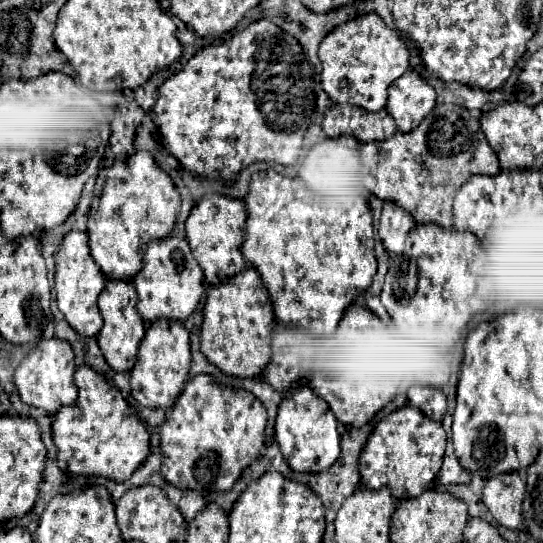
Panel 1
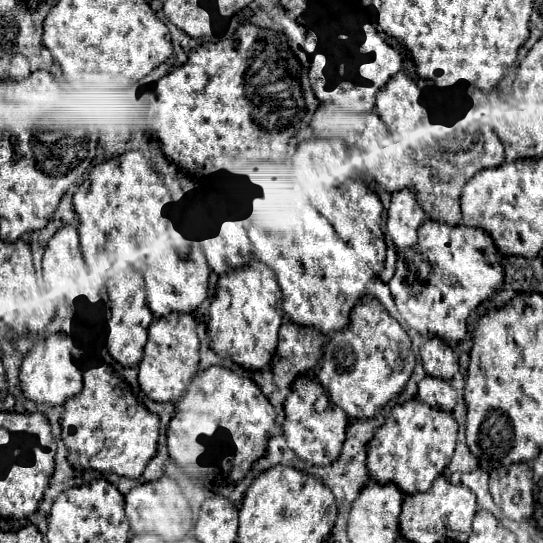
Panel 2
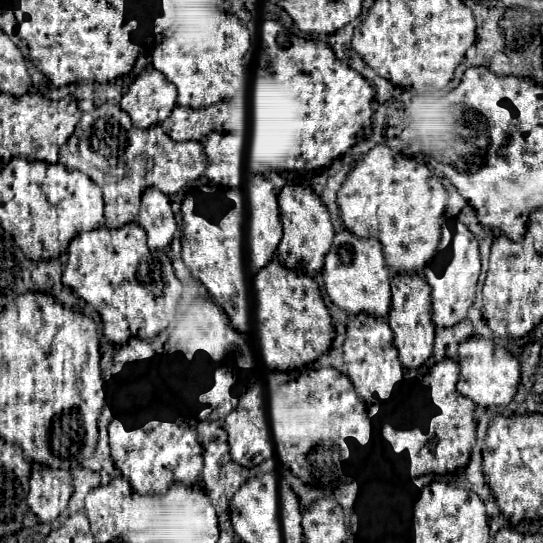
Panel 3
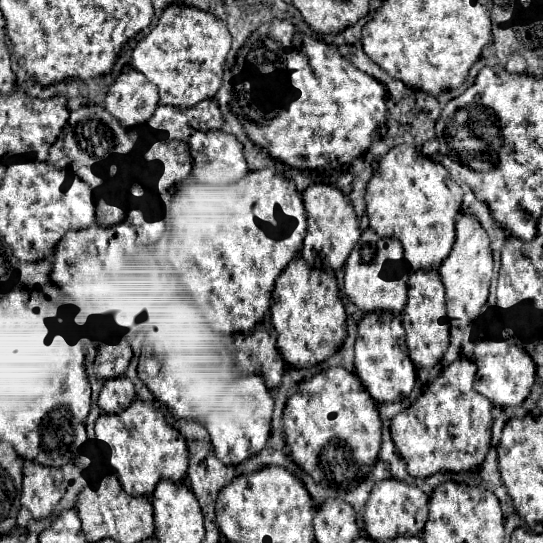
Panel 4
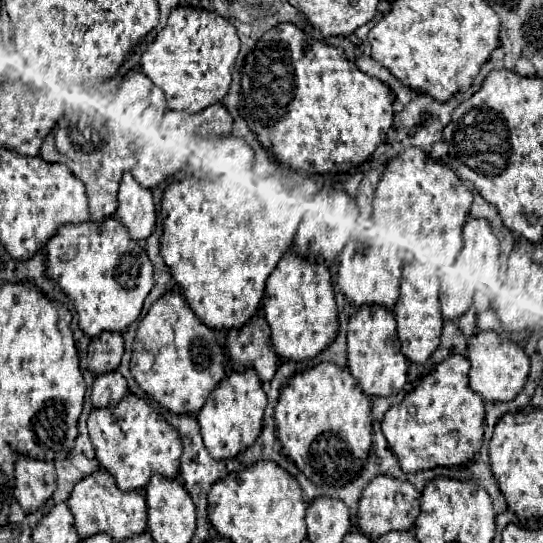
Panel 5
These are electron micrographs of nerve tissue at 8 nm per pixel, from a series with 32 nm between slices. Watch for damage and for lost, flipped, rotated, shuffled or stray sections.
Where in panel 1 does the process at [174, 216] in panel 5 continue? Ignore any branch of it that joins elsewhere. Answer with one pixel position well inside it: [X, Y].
[316, 253]

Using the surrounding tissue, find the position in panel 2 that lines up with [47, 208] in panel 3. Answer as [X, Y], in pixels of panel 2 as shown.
[515, 205]

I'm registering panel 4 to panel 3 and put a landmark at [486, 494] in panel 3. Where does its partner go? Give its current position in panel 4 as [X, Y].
[502, 494]

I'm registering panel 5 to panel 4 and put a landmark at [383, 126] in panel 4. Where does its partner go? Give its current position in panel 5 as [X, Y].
[391, 130]

